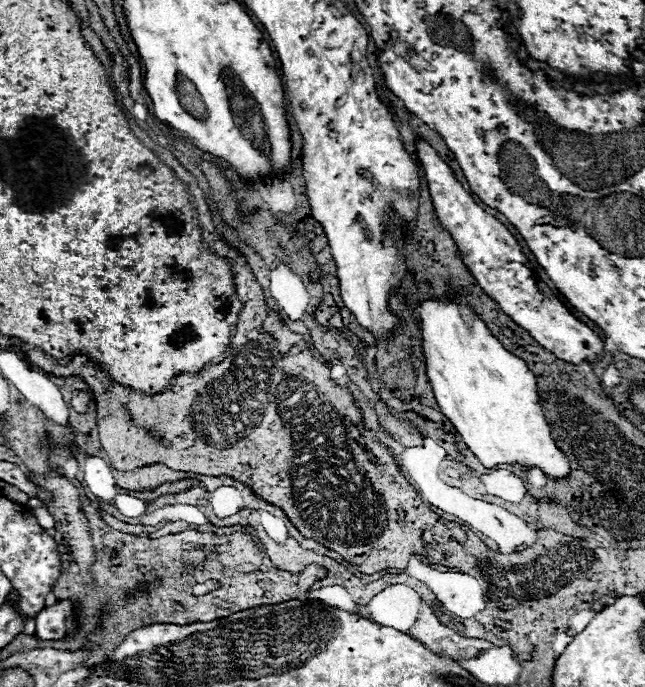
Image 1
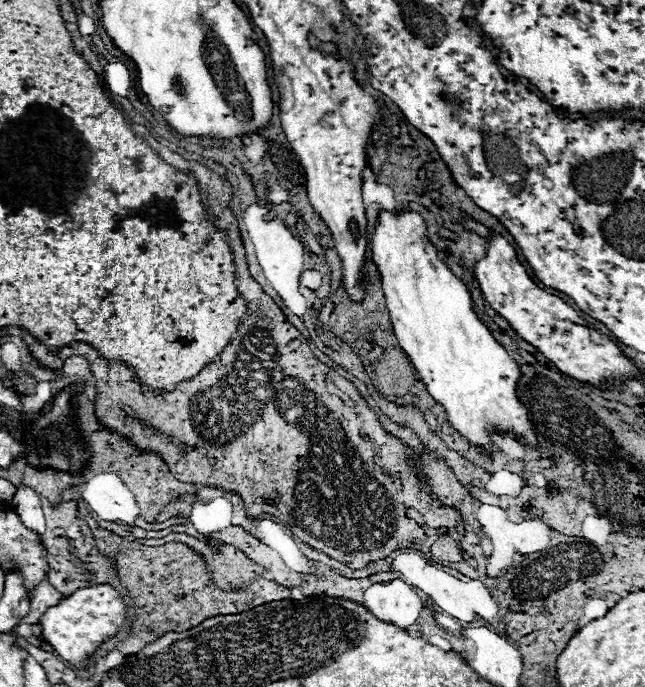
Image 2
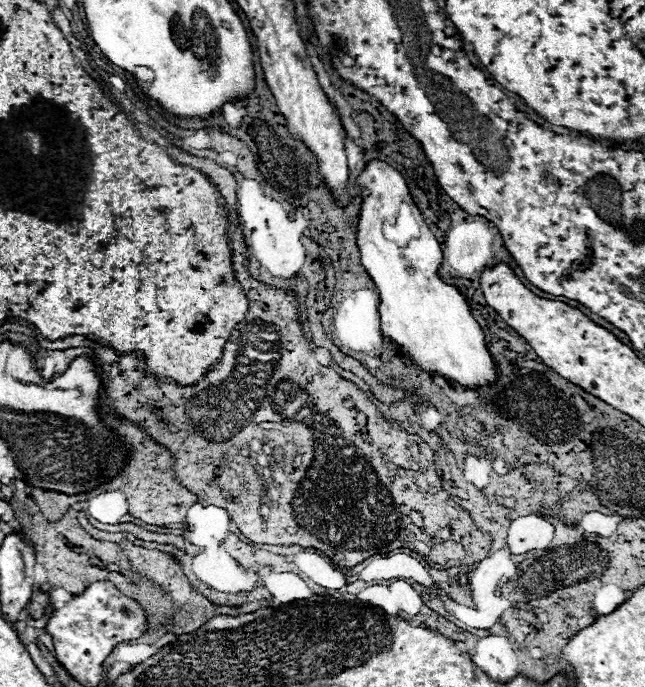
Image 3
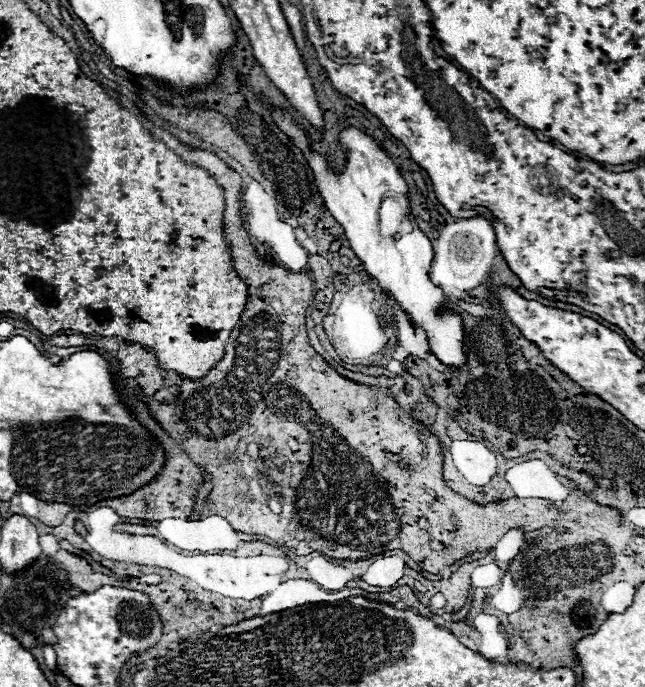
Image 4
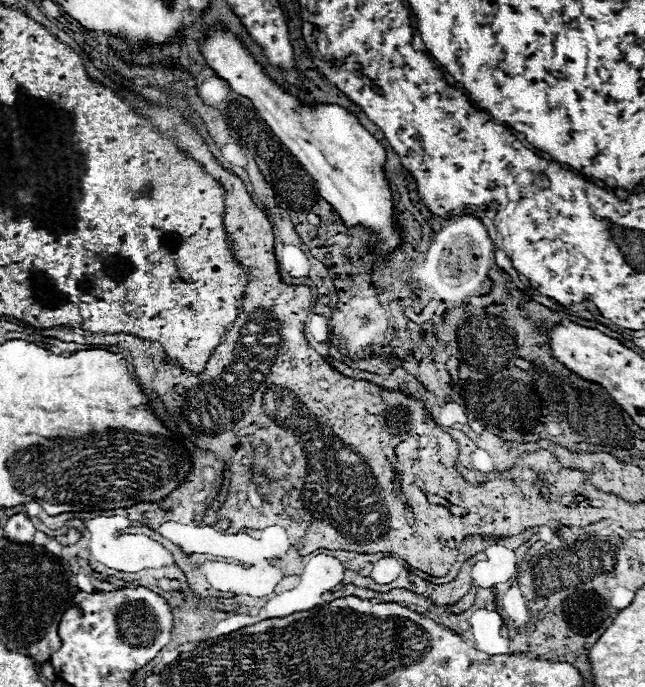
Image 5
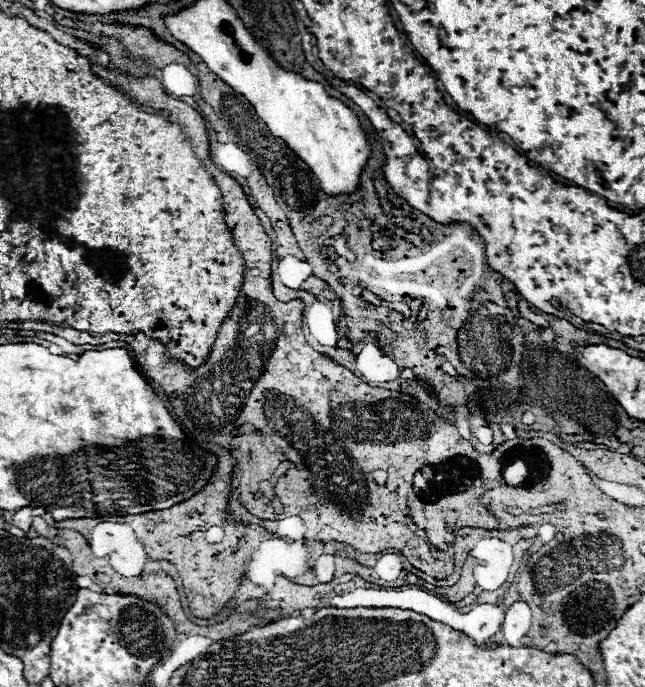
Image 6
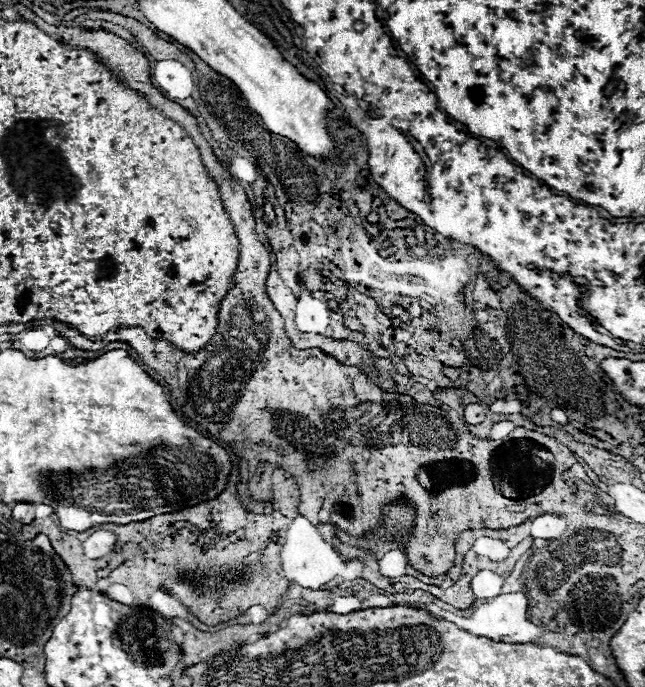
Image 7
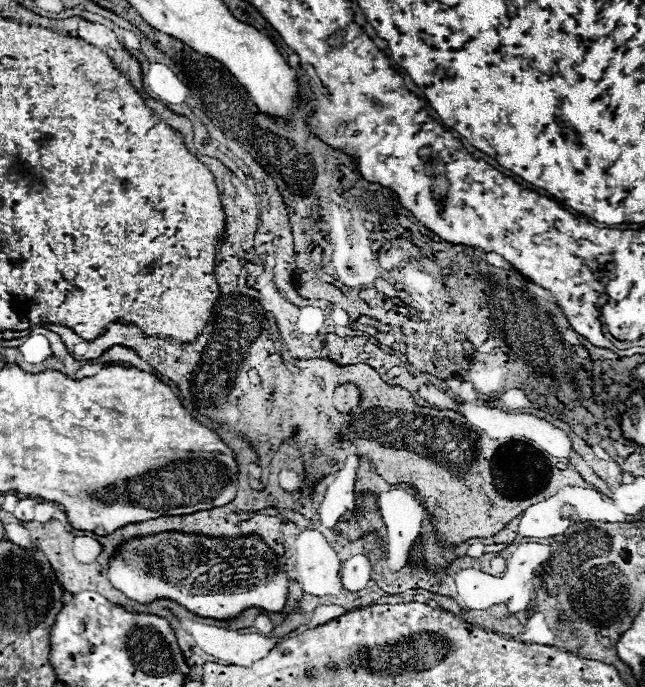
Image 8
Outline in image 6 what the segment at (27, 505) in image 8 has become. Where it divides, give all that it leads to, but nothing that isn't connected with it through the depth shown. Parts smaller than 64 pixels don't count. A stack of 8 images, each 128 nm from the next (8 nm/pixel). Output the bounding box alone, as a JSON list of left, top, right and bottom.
[12,506,32,532]

